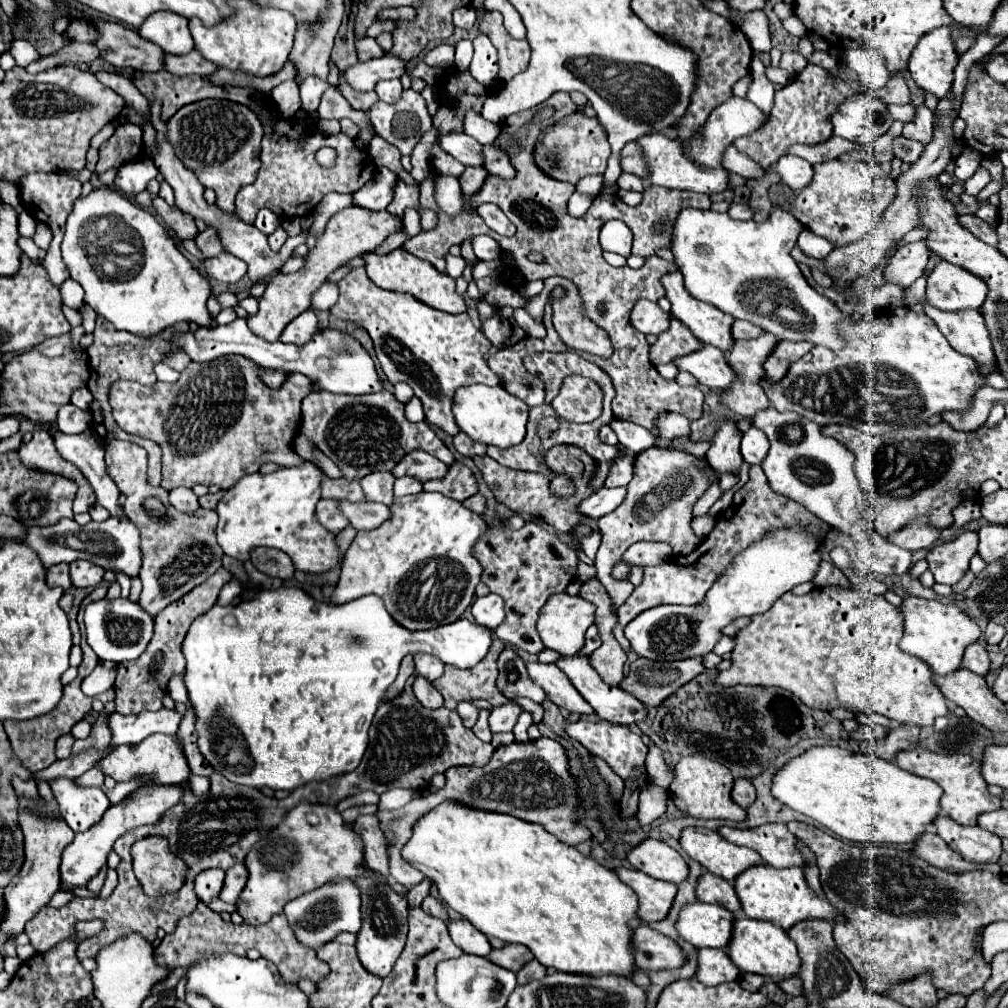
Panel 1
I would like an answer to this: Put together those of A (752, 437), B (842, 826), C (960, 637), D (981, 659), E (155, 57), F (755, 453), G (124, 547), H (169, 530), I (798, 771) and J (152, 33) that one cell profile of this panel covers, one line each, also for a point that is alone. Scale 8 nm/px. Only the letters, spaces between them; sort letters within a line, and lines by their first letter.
A F
B I
C
D
E
G
H
J

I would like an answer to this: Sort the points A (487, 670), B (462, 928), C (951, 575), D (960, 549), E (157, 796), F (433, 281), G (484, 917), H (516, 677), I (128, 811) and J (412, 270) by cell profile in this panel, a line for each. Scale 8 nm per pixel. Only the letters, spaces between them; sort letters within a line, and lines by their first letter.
A
B
C D
E I
F J
G
H

